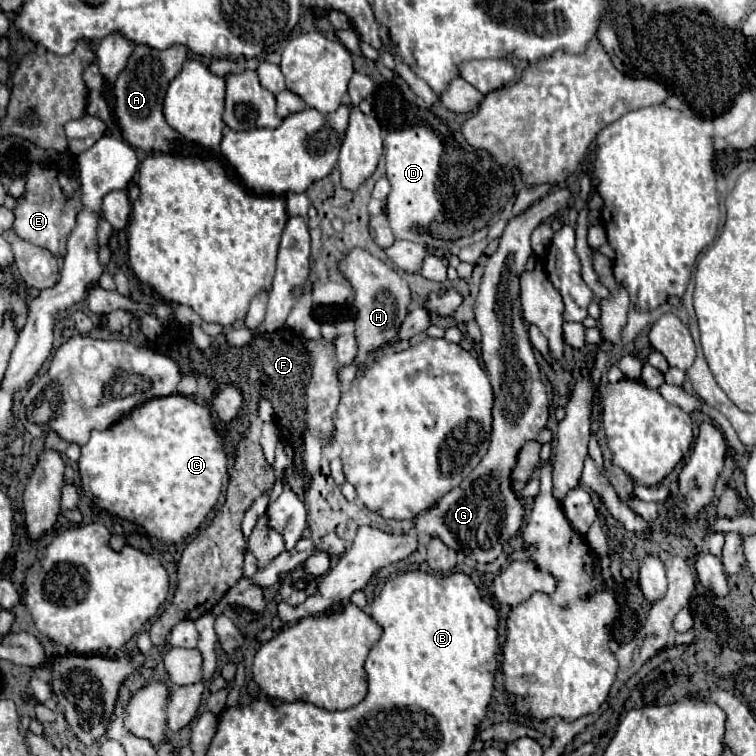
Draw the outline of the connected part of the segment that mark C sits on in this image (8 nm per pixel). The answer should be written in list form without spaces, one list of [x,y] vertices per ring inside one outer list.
[[[233,386],[221,388],[209,404],[199,404],[181,394],[171,394],[137,406],[129,416],[103,432],[93,430],[89,442],[81,446],[81,458],[77,462],[81,490],[91,494],[93,502],[109,514],[141,524],[147,534],[157,536],[163,542],[181,542],[185,536],[197,530],[211,512],[219,500],[223,476],[227,474],[227,456],[219,434],[213,430],[211,412],[215,412],[219,420],[231,422],[237,416],[241,402],[241,390]]]

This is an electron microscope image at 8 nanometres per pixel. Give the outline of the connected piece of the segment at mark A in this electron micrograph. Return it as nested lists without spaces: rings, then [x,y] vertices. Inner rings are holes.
[[[135,44],[133,54],[127,62],[127,68],[119,74],[115,82],[115,116],[119,120],[123,138],[141,150],[155,150],[155,152],[169,152],[179,134],[169,128],[163,116],[163,98],[167,92],[169,82],[181,72],[181,66],[189,54],[189,48],[177,44],[167,50],[155,50],[145,44]]]

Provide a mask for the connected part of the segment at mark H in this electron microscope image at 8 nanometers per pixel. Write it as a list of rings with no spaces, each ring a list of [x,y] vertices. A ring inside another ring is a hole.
[[[353,248],[339,264],[339,270],[351,280],[355,288],[355,306],[357,306],[357,318],[355,318],[355,340],[357,340],[357,356],[355,362],[363,364],[367,356],[379,348],[389,346],[397,334],[399,328],[409,312],[411,304],[411,290],[407,282],[385,262],[371,256],[367,250]]]

